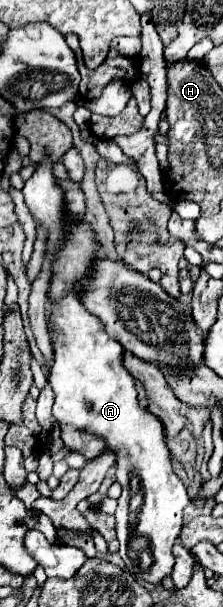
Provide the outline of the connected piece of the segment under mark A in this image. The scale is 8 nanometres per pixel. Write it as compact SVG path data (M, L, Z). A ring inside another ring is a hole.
M48 153L42 155L42 159L36 163L36 169L32 177L24 183L24 201L34 217L34 223L38 227L44 227L48 231L48 243L46 243L46 253L54 257L52 261L52 279L50 279L50 315L48 315L48 325L52 327L52 347L54 347L54 365L50 369L48 383L54 391L54 419L60 425L72 425L80 431L88 431L90 435L100 435L104 439L108 451L116 451L116 477L118 483L122 485L122 495L118 499L118 509L116 509L116 533L120 541L120 555L126 563L126 569L142 581L150 583L160 583L166 575L172 573L174 557L172 557L172 545L180 535L182 529L182 509L192 501L186 493L186 487L182 479L174 473L172 461L170 461L170 449L166 447L166 431L164 425L160 423L158 417L148 411L148 407L142 407L138 401L138 391L136 391L136 379L130 375L130 371L124 367L124 347L112 339L104 331L104 323L96 319L96 315L88 313L84 303L82 303L82 291L78 291L78 285L84 283L86 279L92 277L94 263L100 259L102 245L96 239L96 233L88 221L74 221L66 207L64 207L64 189L58 185L58 179L54 177L54 167L52 159ZM138 475L140 487L142 487L142 505L138 513L130 509L130 477ZM142 553L150 553L152 565L148 569L140 567Z

